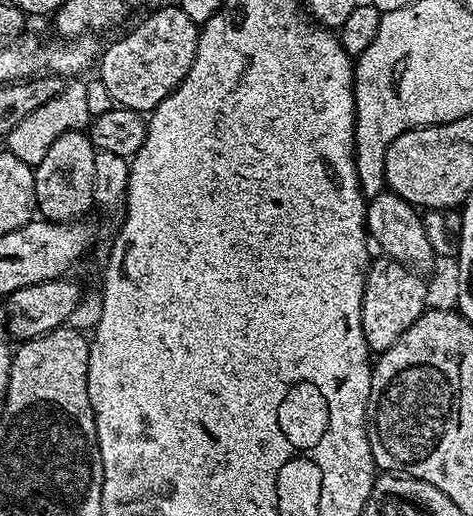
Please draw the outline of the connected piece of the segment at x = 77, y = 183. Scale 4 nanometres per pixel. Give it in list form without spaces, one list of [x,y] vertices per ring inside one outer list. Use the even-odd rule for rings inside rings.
[[[81,130],[66,132],[50,147],[50,150],[46,151],[46,156],[42,159],[42,163],[35,166],[33,170],[36,204],[39,214],[45,220],[72,223],[81,220],[83,218],[81,216],[86,214],[90,207],[93,208],[94,161],[96,154],[92,141]]]

